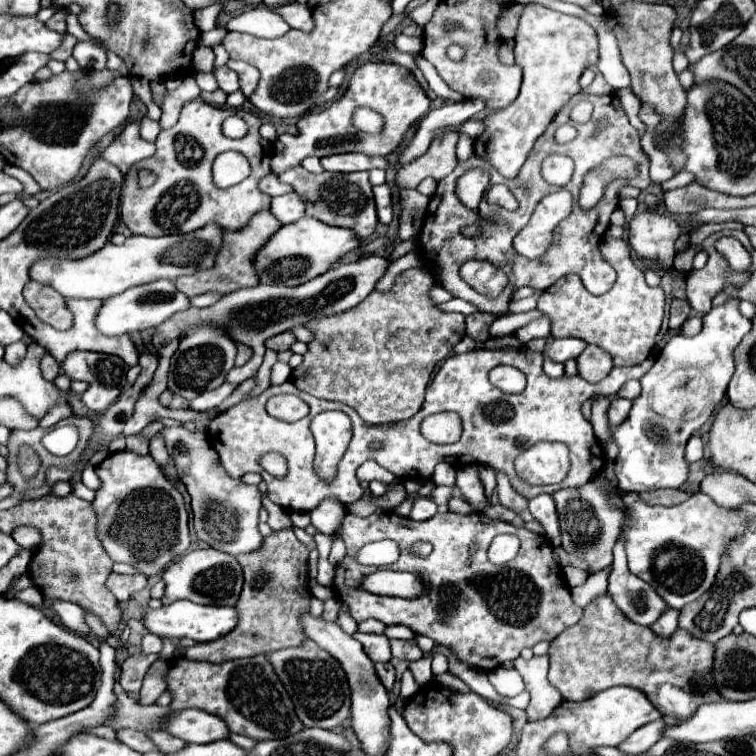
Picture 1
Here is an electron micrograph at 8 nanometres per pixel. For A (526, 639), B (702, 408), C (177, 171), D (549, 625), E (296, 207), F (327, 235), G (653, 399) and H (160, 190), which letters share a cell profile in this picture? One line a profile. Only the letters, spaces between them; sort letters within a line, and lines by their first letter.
A D
B G
C H
E
F

